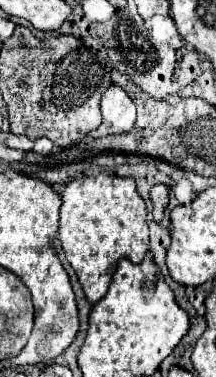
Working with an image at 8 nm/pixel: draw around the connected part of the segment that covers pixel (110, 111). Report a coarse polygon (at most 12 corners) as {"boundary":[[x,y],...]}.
{"boundary":[[121,86],[101,98],[103,122],[91,138],[129,132],[135,104]]}

